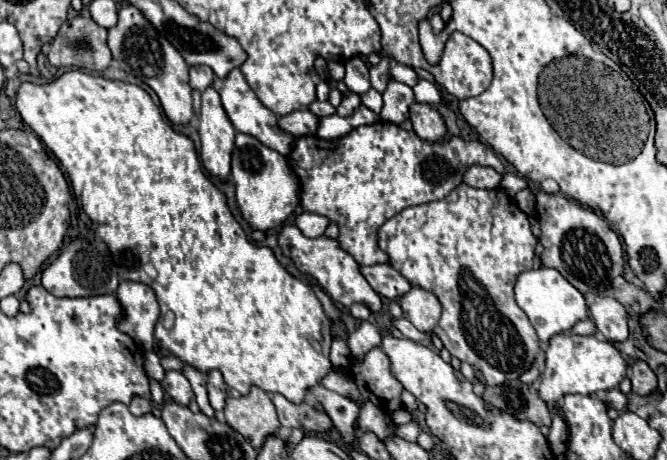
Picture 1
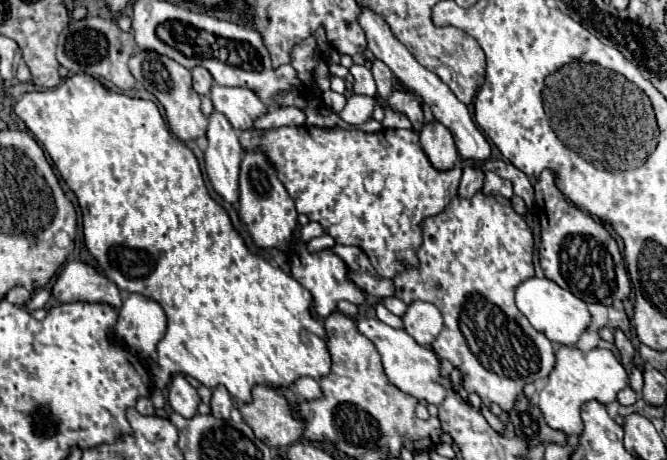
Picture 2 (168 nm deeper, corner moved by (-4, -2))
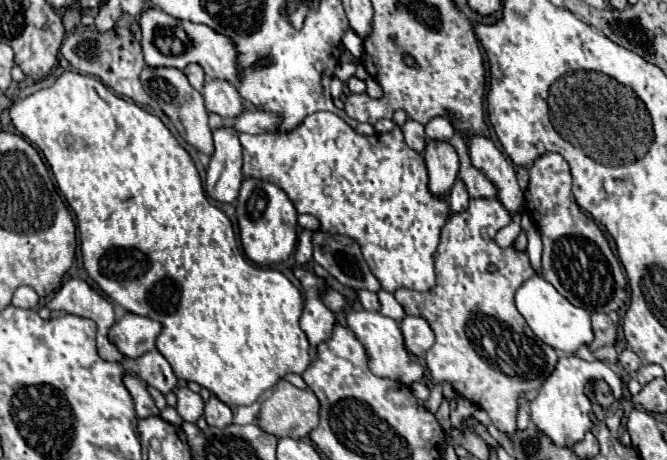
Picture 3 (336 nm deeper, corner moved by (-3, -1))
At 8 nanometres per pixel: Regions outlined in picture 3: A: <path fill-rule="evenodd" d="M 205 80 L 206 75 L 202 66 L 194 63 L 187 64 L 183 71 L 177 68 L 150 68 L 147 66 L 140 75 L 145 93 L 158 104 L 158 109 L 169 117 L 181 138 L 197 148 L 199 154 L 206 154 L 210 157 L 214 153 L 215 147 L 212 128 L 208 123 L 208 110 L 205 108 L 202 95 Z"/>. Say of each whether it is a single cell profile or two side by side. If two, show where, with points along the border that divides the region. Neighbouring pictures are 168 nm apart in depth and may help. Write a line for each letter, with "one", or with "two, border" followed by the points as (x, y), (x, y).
A: two, border (182, 71), (186, 79), (201, 92)

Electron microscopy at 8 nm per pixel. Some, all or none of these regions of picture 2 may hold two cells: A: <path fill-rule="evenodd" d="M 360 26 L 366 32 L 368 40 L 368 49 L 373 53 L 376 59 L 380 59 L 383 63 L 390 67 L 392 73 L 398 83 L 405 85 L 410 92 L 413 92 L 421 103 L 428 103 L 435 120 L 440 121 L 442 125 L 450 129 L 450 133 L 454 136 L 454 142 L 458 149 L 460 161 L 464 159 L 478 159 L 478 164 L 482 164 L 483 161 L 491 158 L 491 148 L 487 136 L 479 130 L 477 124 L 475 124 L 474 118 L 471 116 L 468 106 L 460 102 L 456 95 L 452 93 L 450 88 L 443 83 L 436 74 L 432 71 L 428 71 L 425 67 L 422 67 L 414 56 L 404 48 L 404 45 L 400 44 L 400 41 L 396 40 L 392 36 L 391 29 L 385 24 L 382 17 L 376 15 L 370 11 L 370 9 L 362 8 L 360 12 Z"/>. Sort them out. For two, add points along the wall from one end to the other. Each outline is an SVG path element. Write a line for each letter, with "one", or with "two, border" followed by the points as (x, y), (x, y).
A: one

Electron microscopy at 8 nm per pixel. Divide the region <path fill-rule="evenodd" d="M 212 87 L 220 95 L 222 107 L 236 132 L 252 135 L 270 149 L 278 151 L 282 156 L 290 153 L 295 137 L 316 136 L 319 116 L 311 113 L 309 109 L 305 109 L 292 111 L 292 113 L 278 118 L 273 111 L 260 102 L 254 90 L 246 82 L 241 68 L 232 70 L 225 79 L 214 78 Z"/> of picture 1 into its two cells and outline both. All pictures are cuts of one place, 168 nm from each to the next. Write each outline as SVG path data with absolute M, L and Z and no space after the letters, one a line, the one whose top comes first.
M241 68L232 70L225 79L214 78L212 87L220 95L222 107L224 107L224 111L226 111L226 115L228 115L236 132L252 135L270 149L278 151L282 156L287 156L290 153L294 137L278 127L278 116L260 102L254 90L246 82Z
M305 109L292 111L292 113L280 117L277 123L282 131L286 131L295 138L305 135L316 136L318 120L319 116L311 113L309 109Z

